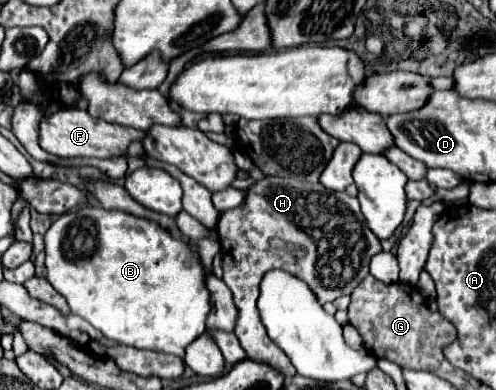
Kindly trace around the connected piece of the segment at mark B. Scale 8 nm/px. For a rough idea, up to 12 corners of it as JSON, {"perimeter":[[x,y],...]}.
{"perimeter":[[86,205],[50,285],[108,339],[182,357],[210,293],[194,241]]}

